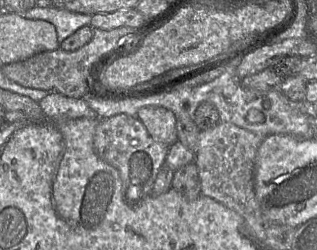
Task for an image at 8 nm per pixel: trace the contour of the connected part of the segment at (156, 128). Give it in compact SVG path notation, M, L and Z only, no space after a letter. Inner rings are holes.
M145 106L139 109L137 117L154 140L168 146L178 141L176 116L171 110L158 106Z

